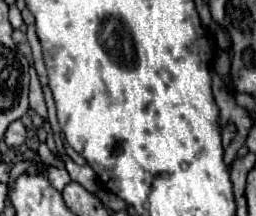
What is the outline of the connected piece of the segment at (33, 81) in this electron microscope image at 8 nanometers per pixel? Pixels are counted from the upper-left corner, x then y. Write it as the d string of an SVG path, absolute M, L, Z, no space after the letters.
M31 66L28 70L30 76L29 83L29 105L30 107L43 118L47 120L47 107L44 99L44 93L41 83L38 79L36 70Z

